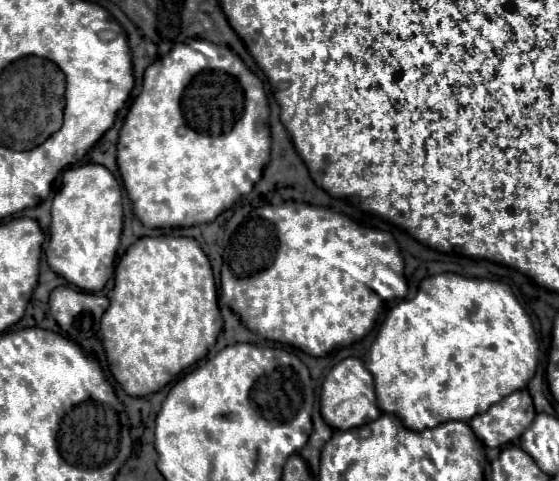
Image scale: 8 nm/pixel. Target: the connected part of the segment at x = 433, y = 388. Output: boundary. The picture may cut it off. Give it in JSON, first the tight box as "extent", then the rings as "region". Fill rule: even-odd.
{"extent":[367,273,537,431],"region":[[[441,273],[423,279],[419,283],[419,293],[413,299],[399,301],[387,313],[379,335],[371,345],[367,369],[375,381],[379,409],[397,415],[409,429],[423,431],[453,419],[471,421],[493,403],[499,403],[505,395],[525,389],[535,375],[537,359],[537,335],[507,283]]]}

